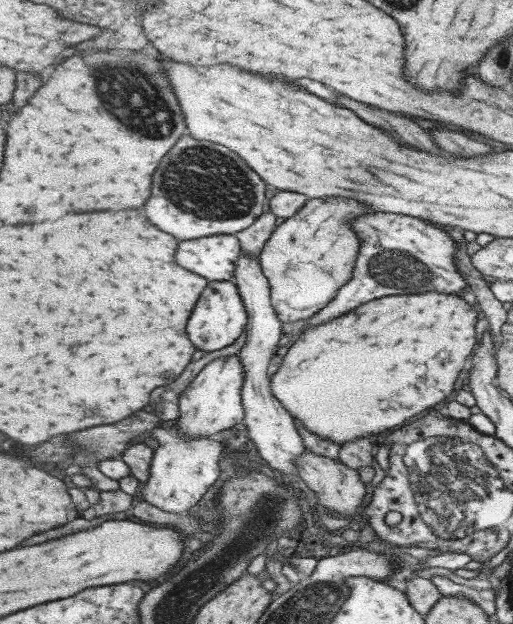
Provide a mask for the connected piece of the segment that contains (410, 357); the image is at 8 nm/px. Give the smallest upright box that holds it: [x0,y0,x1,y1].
[272,293,478,444]

